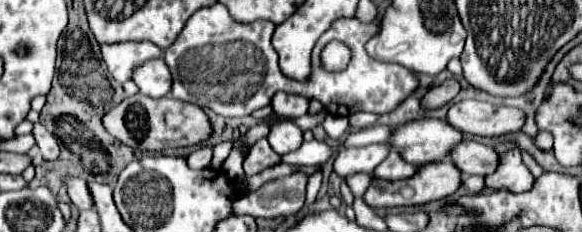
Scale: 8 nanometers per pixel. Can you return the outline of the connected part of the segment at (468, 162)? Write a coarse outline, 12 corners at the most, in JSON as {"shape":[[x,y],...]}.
{"shape":[[476,141],[456,147],[450,157],[464,175],[486,177],[500,155]]}

